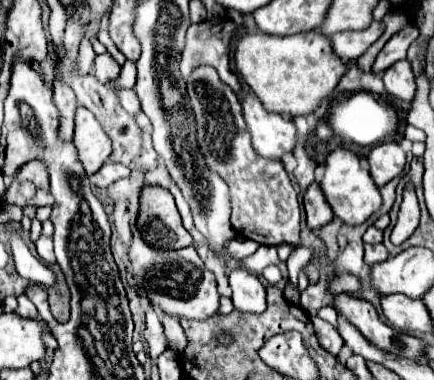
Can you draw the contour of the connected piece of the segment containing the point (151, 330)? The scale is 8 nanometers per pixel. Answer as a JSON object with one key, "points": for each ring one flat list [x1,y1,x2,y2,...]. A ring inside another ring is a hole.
{"points":[[152,306,146,312,144,338,148,340,152,362,156,362,158,356,166,350,166,338,164,338,164,332,162,332,162,322,160,322,160,318,158,318,158,314,156,314,156,310]]}

